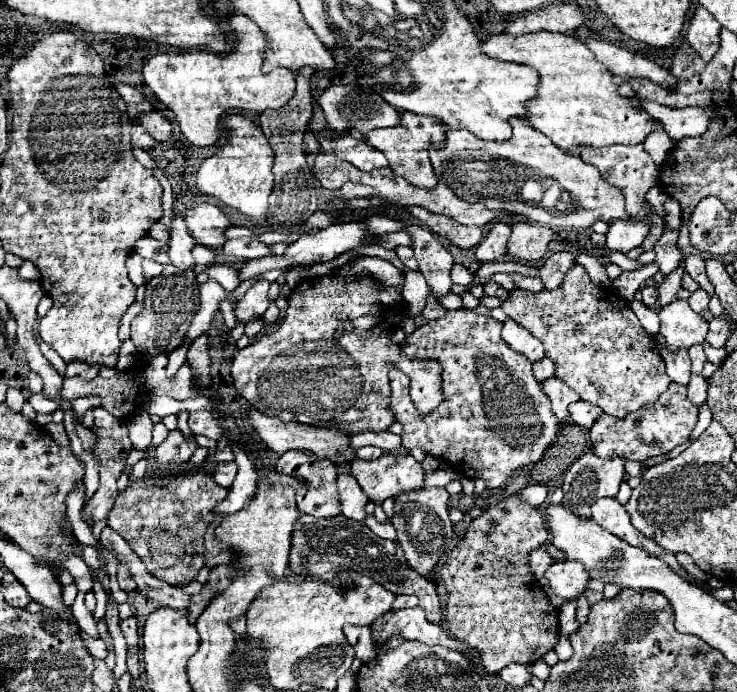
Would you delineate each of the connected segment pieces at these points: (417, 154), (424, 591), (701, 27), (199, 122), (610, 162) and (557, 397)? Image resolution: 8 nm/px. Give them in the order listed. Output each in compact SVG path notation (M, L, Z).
M403 112L401 122L395 128L377 128L365 136L365 142L369 142L373 148L379 148L387 156L391 170L397 176L405 178L409 184L417 188L435 188L439 180L431 168L427 148L433 142L441 146L443 138L445 138L445 130L441 128L441 120L433 116L419 116L413 112Z
M303 514L301 520L297 520L297 528L293 530L293 548L289 560L291 572L315 576L319 580L333 580L335 568L353 568L377 580L379 584L385 584L387 588L395 588L397 594L415 594L419 598L419 606L427 614L427 620L435 624L441 622L441 606L433 582L417 574L407 564L399 562L395 558L395 542L375 536L363 522L345 520L341 514L333 518L313 518Z
M697 4L693 18L687 26L687 42L701 54L703 60L711 60L719 48L719 30L721 26L701 4Z
M229 14L227 24L231 26L231 36L235 40L235 48L229 54L157 54L145 60L143 66L145 84L155 92L159 102L173 112L181 134L195 146L215 144L221 136L221 118L229 110L277 110L295 94L295 74L291 70L275 68L273 74L261 72L265 58L265 36L261 28L243 14Z
M615 144L615 146L603 146L603 148L581 146L579 148L579 156L581 156L581 160L593 164L601 172L605 182L609 182L611 186L615 186L615 188L619 188L623 192L623 196L625 196L625 210L631 216L637 216L639 210L641 210L641 204L645 200L645 194L657 184L657 174L659 174L659 166L643 150L643 144L633 144L633 146Z
M547 378L547 380L543 380L543 382L541 382L541 390L543 390L543 394L551 400L551 410L553 410L553 414L555 414L559 420L567 422L567 420L569 420L569 410L567 410L567 406L569 406L571 402L579 400L577 392L573 392L567 384L561 384L557 378Z

